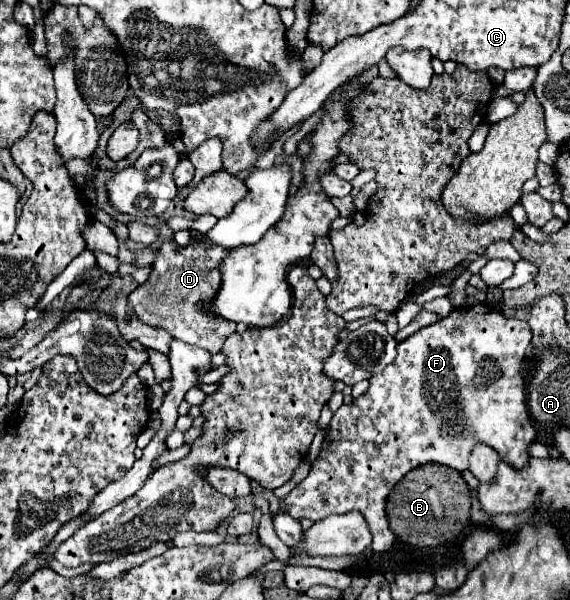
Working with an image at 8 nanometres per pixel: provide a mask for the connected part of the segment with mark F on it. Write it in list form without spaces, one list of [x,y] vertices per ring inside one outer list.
[[[478,303],[474,307],[456,307],[448,317],[422,327],[406,341],[400,341],[394,363],[370,377],[370,387],[364,395],[350,405],[342,405],[334,413],[332,431],[322,443],[322,451],[308,477],[286,495],[286,513],[294,519],[318,521],[330,515],[360,511],[374,537],[372,551],[384,553],[394,543],[394,533],[386,519],[386,497],[410,469],[426,463],[442,463],[464,471],[468,467],[470,449],[478,441],[494,447],[506,463],[514,467],[526,465],[530,457],[526,447],[538,433],[528,415],[526,381],[520,373],[522,359],[532,345],[532,331],[522,329],[524,321],[506,319],[502,313]]]

